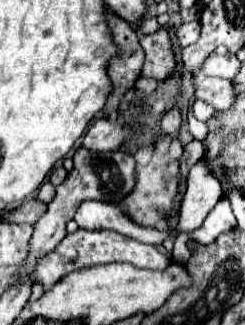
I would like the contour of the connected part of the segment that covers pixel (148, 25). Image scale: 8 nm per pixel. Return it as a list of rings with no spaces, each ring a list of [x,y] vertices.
[[[150,18],[142,20],[137,27],[134,28],[137,34],[151,34],[155,33],[161,28],[157,22],[157,18]]]

